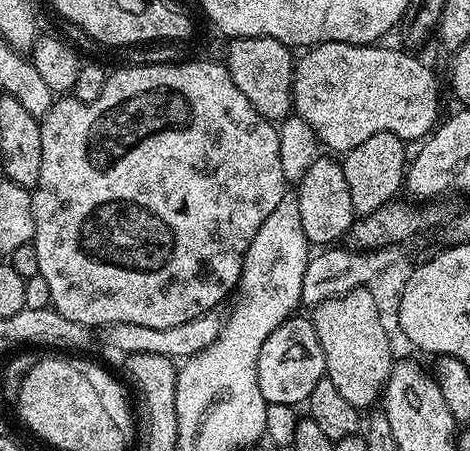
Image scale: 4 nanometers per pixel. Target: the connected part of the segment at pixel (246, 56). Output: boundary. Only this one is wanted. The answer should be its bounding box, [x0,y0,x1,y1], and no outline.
[225,37,296,121]

